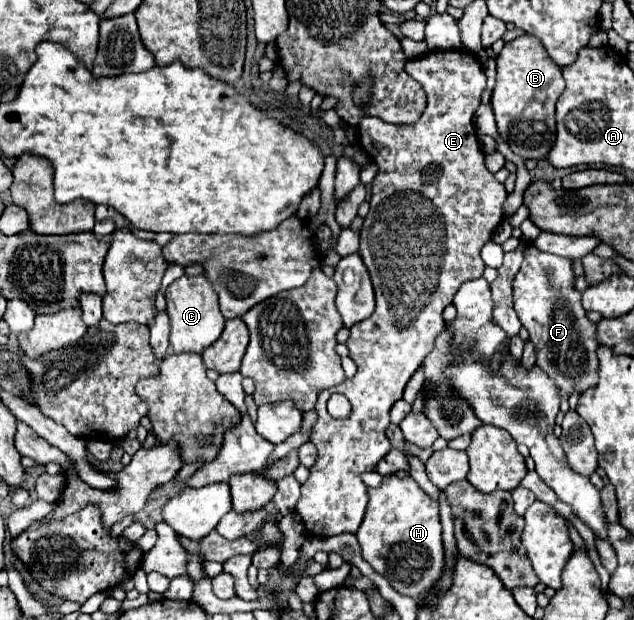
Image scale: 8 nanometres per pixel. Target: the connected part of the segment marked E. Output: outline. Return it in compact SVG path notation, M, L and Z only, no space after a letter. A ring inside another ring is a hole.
M467 50L427 52L419 58L407 60L405 72L415 78L429 96L423 116L415 124L387 124L375 116L363 116L359 122L359 140L365 152L379 166L371 190L371 210L361 228L359 248L373 280L377 308L371 318L351 326L349 340L345 342L351 360L357 364L357 374L345 378L339 386L333 386L333 390L323 390L315 404L317 422L311 428L309 440L317 446L319 456L313 468L309 468L307 482L301 484L301 498L295 506L297 516L311 536L337 536L343 532L357 534L367 506L367 486L361 482L359 474L373 470L391 450L391 444L385 438L389 410L403 396L405 384L431 352L435 336L445 328L443 310L453 302L459 286L483 276L485 262L481 260L481 248L491 240L493 230L503 220L507 190L485 168L485 154L473 128L473 114L479 108L485 90L485 72L481 62ZM335 392L345 394L351 402L351 414L345 420L333 418L327 412L327 400Z

